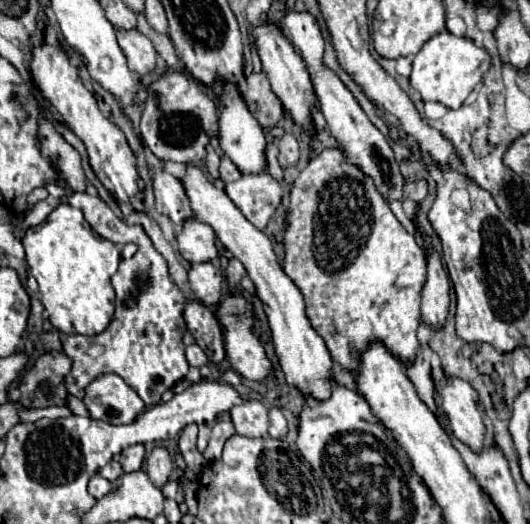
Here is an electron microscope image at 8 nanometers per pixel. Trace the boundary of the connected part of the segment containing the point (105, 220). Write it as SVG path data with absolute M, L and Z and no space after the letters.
M86 192L62 196L62 202L80 208L96 234L108 240L128 240L138 246L138 252L130 260L120 262L118 272L112 276L112 286L116 290L116 314L110 326L96 336L66 336L64 352L72 358L72 370L66 376L66 388L72 396L82 400L82 396L86 396L86 384L92 384L104 374L118 374L138 392L144 404L158 404L164 390L172 388L188 372L182 342L186 332L184 306L188 306L188 300L170 280L166 260L156 252L140 226L128 226L114 216L106 202Z

